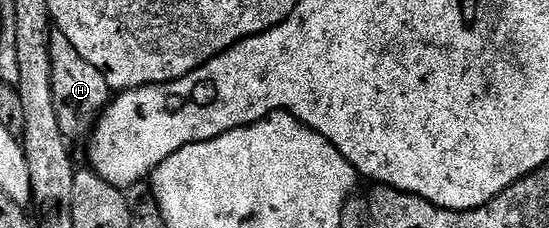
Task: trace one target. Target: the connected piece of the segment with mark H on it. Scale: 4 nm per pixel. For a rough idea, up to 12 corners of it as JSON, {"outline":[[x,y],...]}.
{"outline":[[49,34],[59,131],[84,138],[111,100],[103,71]]}

